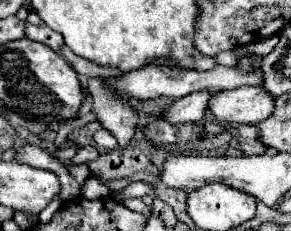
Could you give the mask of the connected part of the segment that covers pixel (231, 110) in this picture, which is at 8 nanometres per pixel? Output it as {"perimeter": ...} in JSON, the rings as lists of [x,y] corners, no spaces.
{"perimeter":[[[264,86],[222,90],[212,96],[210,112],[220,122],[260,124],[262,120],[274,114],[274,96],[270,96]]]}

